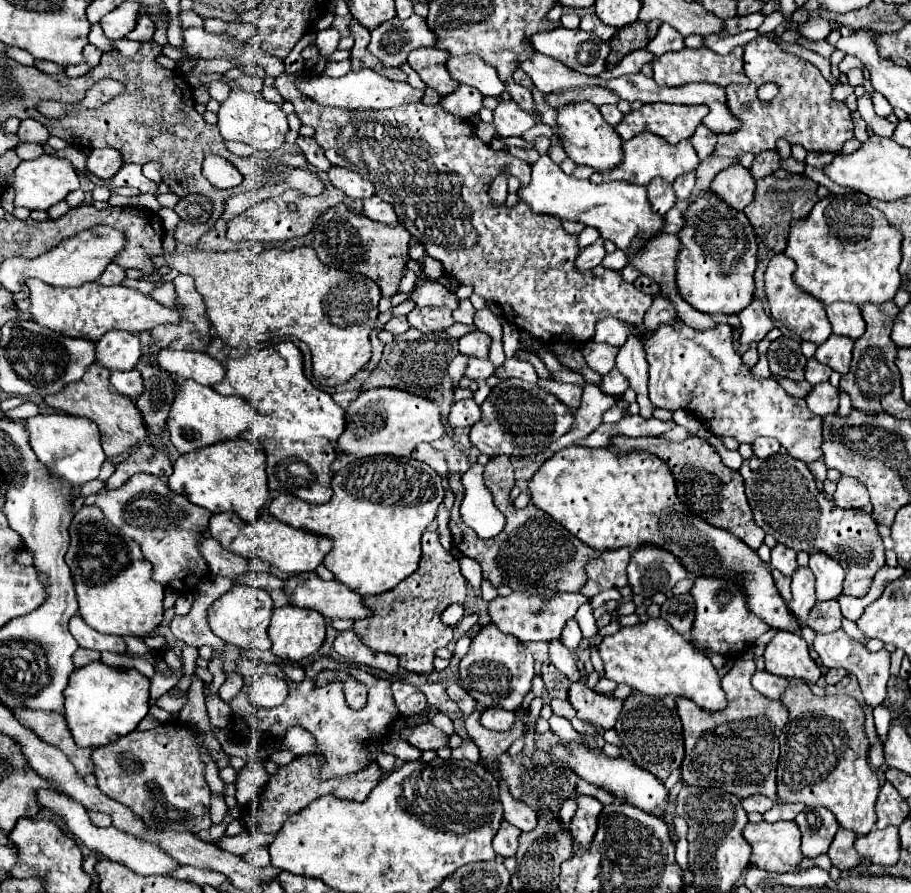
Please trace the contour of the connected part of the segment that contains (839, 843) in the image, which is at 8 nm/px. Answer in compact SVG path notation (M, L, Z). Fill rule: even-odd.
M839 828L833 842L831 842L831 848L829 848L829 858L833 862L833 866L841 868L841 870L849 870L849 868L855 868L859 862L861 862L861 856L857 854L853 842L855 842L857 834L851 832L851 830L843 830Z

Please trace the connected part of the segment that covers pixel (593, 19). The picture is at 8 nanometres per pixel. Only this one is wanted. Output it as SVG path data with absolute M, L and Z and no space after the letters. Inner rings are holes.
M587 14L587 16L583 16L579 28L587 30L587 32L591 32L591 34L595 34L595 36L599 36L599 38L605 40L605 42L617 32L617 28L611 28L611 26L603 24L595 14Z

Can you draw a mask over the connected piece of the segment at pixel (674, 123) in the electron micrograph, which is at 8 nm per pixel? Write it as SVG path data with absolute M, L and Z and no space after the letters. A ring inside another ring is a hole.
M643 104L639 110L631 110L615 126L615 132L629 140L639 132L653 132L665 138L669 144L677 144L693 136L695 128L707 114L707 106L671 106L671 104Z

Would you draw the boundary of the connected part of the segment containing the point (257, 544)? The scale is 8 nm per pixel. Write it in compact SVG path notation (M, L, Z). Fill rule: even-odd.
M265 510L259 514L259 518L253 524L243 522L243 518L239 518L233 512L213 514L209 518L209 532L229 552L235 552L235 554L245 556L245 558L261 558L261 560L269 562L269 564L279 568L281 572L287 572L287 574L299 574L299 572L315 570L323 562L323 558L329 554L329 550L333 548L333 542L329 538L307 532L307 530L297 530L293 526L287 526L287 524L279 522L277 518L273 518Z

